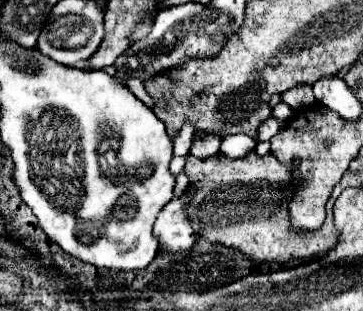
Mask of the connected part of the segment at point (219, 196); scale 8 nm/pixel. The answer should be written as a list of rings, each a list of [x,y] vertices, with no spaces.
[[[221,153],[207,159],[187,155],[183,171],[189,177],[187,217],[195,233],[211,243],[239,249],[255,267],[261,267],[263,263],[279,263],[285,267],[285,263],[293,259],[321,257],[337,243],[331,211],[327,211],[323,227],[315,233],[303,233],[289,225],[287,201],[293,195],[291,173],[289,167],[279,163],[271,153],[265,157],[249,153],[237,161],[231,161]]]

